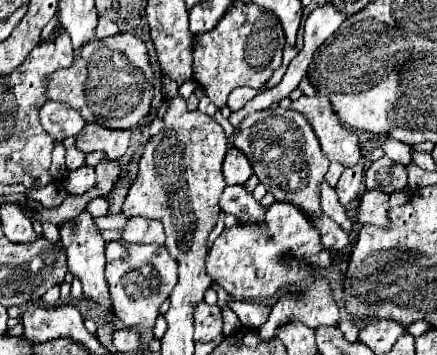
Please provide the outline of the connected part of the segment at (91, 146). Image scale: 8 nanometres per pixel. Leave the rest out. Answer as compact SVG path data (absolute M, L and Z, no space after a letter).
M94 122L86 124L76 136L76 148L82 152L104 152L110 160L120 160L130 142L130 130L102 130Z

